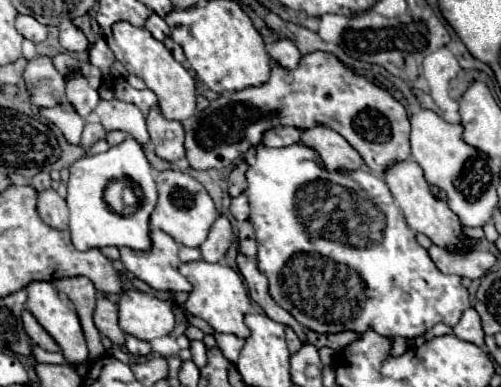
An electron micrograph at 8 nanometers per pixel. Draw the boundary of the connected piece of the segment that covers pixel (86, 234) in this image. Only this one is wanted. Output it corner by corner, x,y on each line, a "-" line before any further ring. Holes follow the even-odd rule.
128,138
112,148
108,148
102,154
96,156
84,156
76,160
70,166
70,180
68,180
68,212
70,212
70,234
72,244
78,250
90,250
90,248
104,248
104,246
128,246
132,250
150,250
150,214
156,206
156,184
154,184
154,170
148,164
142,146
-
116,178
130,178
136,182
142,190
142,200
134,214
120,216
114,210
110,210
102,198
104,188
110,180

